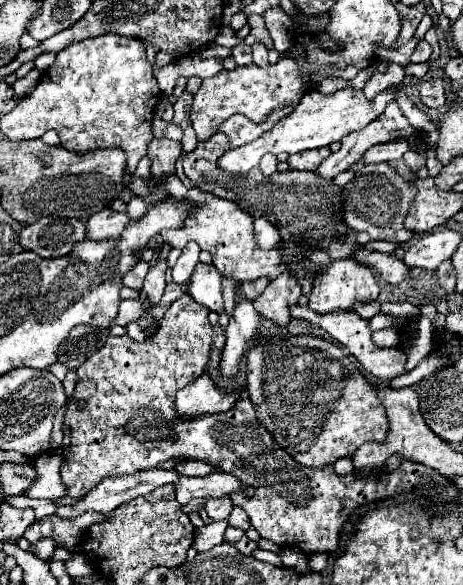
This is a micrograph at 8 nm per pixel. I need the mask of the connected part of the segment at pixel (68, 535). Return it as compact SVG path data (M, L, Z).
M93 511L79 515L77 519L61 519L57 515L35 520L24 533L24 538L31 543L31 547L41 538L50 537L57 547L65 547L67 551L75 551L81 543L85 529L89 523L95 523L97 519L103 519L103 515L97 515Z

